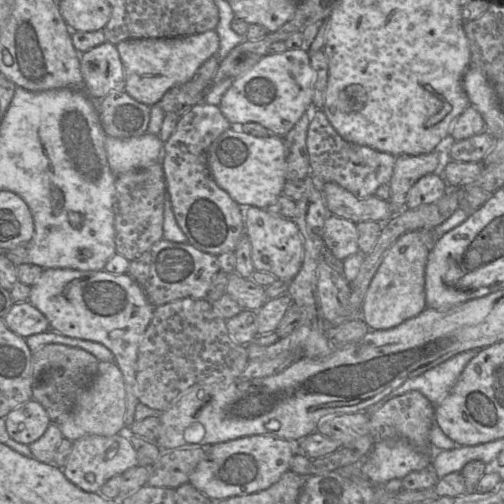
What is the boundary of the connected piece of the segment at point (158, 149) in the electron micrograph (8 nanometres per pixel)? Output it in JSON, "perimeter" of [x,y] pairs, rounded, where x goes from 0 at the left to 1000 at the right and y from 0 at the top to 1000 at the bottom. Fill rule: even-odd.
{"perimeter":[[[296,264],[248,276],[208,272],[214,325],[228,349],[304,323],[319,323],[323,292],[325,284],[315,270]]]}

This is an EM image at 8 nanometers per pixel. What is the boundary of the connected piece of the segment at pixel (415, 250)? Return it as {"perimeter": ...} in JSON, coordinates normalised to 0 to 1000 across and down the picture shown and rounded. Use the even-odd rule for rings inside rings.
{"perimeter":[[[857,458],[808,460],[766,500],[732,563],[716,609],[716,631],[734,655],[782,651],[831,625],[845,611],[843,532],[863,474]]]}

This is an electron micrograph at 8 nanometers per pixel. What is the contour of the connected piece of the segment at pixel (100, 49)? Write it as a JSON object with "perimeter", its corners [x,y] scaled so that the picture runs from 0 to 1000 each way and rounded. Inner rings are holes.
{"perimeter":[[[206,83],[159,105],[167,181],[185,198],[248,177],[248,139],[230,89]]]}

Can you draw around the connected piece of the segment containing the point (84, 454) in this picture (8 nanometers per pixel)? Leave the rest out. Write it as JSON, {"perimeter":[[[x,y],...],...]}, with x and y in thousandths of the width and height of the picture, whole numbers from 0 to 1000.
{"perimeter":[[[252,857],[224,865],[173,863],[145,875],[141,899],[123,935],[147,962],[185,978],[218,948],[242,942],[274,921],[270,895],[254,871]]]}

